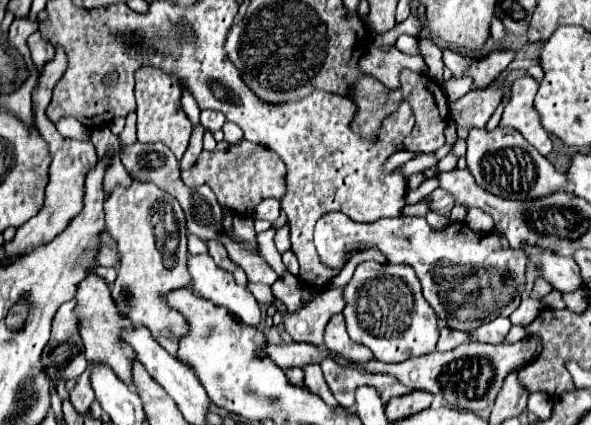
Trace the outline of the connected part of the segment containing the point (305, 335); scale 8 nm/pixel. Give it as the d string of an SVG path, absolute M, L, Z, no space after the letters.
M343 286L319 292L307 306L301 306L297 314L283 314L283 326L295 342L309 342L323 346L323 330L329 318L343 312L345 298Z

